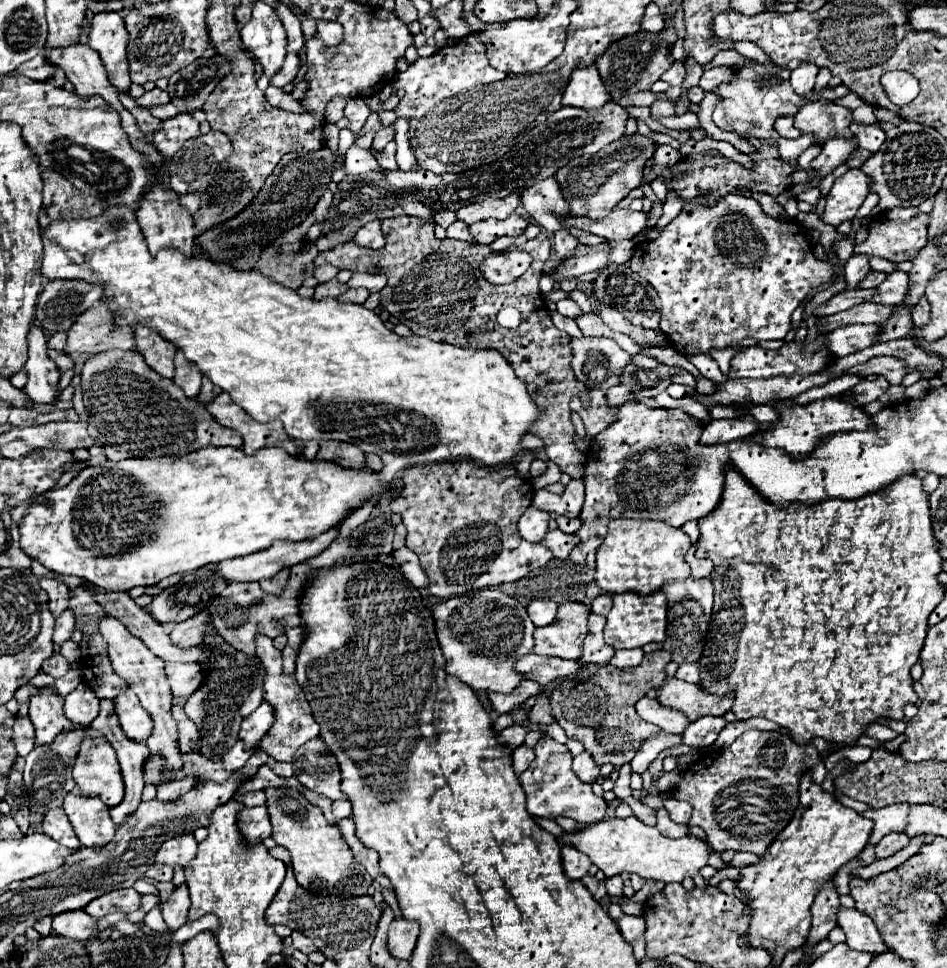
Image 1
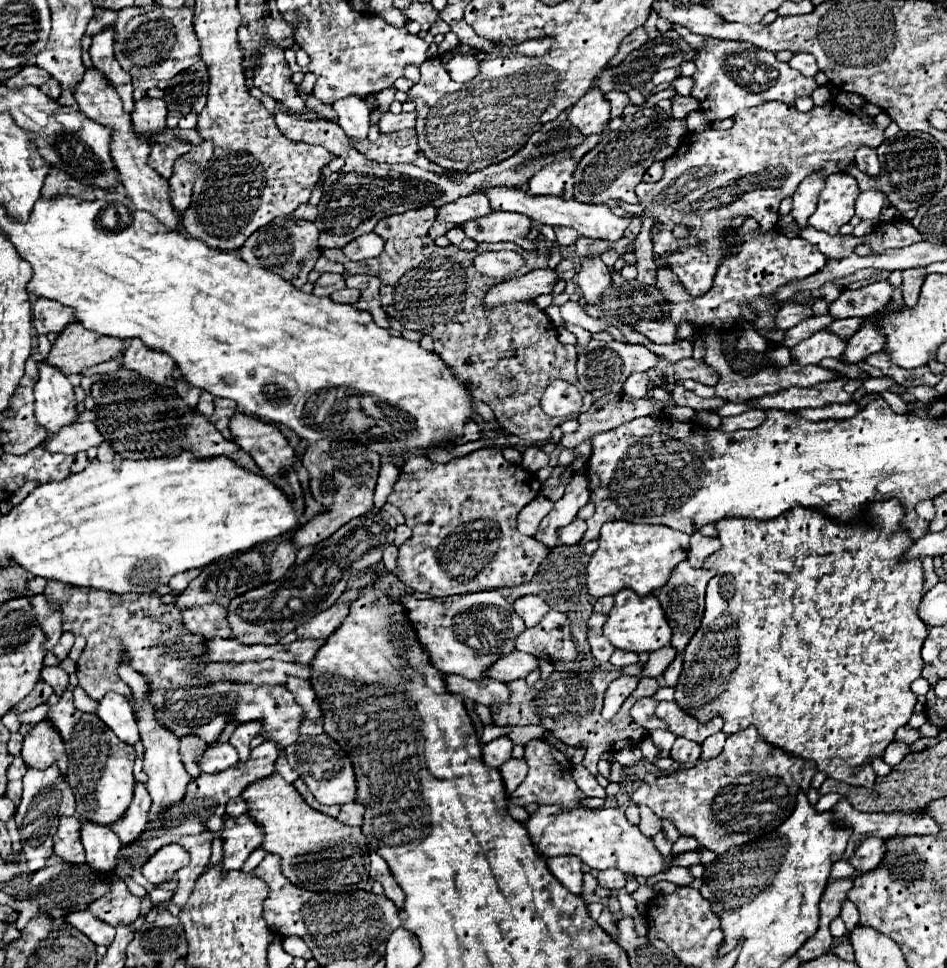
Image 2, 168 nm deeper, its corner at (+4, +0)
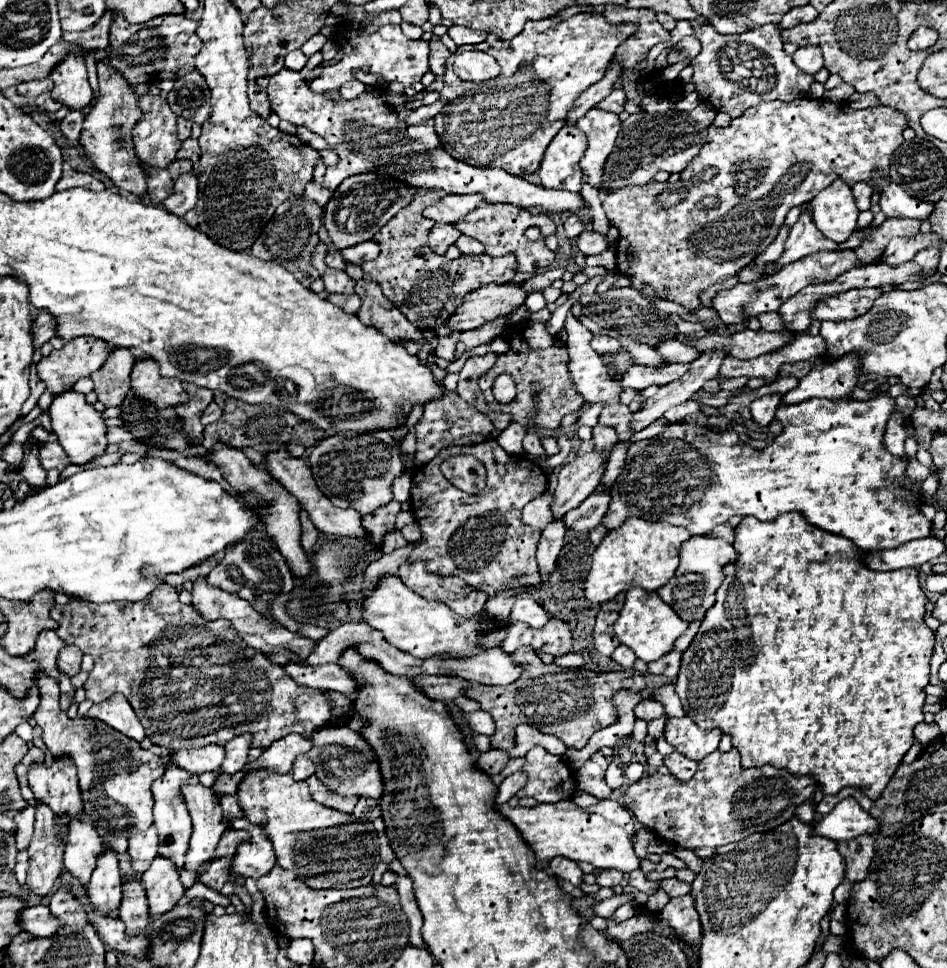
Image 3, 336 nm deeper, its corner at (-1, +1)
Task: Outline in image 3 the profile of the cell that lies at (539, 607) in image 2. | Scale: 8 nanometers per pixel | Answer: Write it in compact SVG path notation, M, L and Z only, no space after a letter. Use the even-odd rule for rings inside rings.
M522 596L520 600L516 600L514 608L512 608L512 622L526 622L532 628L540 628L550 620L550 614L530 596Z

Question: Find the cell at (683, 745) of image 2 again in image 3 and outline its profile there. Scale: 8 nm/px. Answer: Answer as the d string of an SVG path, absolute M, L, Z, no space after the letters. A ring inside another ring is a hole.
M672 752L670 756L666 756L664 764L668 766L670 774L680 782L688 782L696 774L696 768L698 768L694 760L688 760L686 756L680 756L678 752Z

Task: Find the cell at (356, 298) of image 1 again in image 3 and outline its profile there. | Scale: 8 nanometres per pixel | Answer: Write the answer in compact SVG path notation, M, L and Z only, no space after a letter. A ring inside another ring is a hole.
M328 294L326 300L336 304L338 308L342 308L348 314L356 314L360 308L360 298L356 294Z

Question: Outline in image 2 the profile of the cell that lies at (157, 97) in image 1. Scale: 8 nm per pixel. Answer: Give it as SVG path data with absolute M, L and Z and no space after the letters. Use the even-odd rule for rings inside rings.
M143 97L143 99L135 101L131 117L133 117L135 131L149 137L151 133L157 133L165 127L165 117L167 117L165 101L153 99L153 97Z

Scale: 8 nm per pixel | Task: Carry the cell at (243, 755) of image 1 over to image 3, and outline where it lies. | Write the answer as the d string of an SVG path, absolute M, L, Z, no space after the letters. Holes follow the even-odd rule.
M204 746L204 748L192 748L192 750L170 750L170 760L190 772L190 774L202 774L202 772L218 772L220 764L224 760L224 746Z

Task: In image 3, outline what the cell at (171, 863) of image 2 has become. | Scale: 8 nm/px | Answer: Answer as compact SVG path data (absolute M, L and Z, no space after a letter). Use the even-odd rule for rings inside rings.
M158 856L152 866L142 874L142 886L148 898L150 922L170 912L184 896L184 886L178 880L176 868L172 868L172 862L162 856Z

